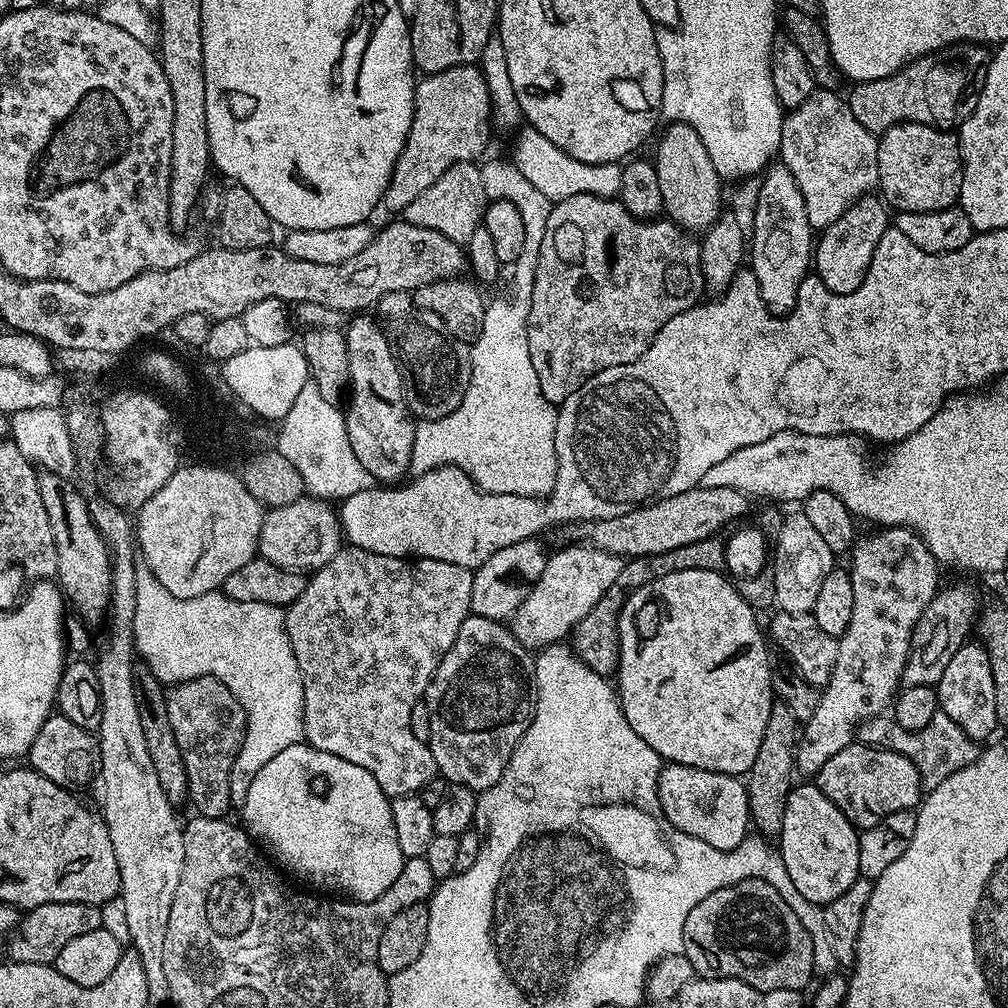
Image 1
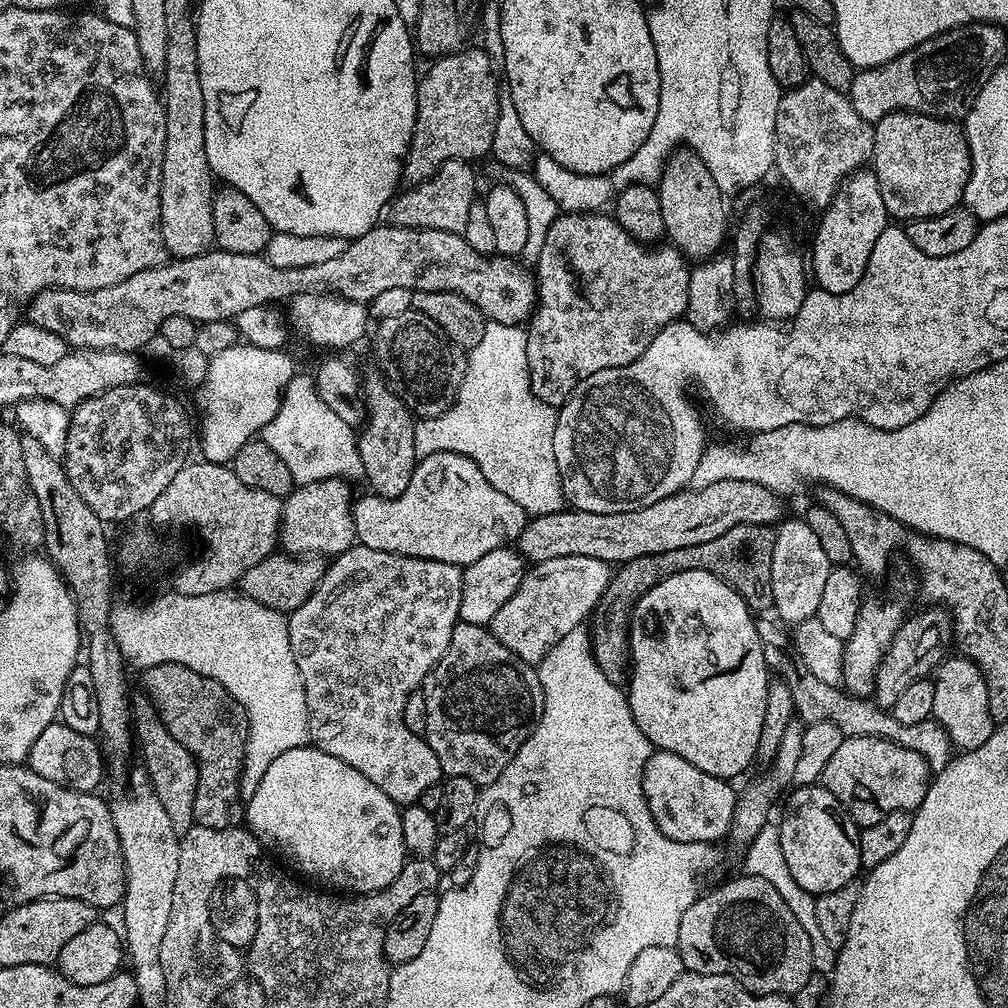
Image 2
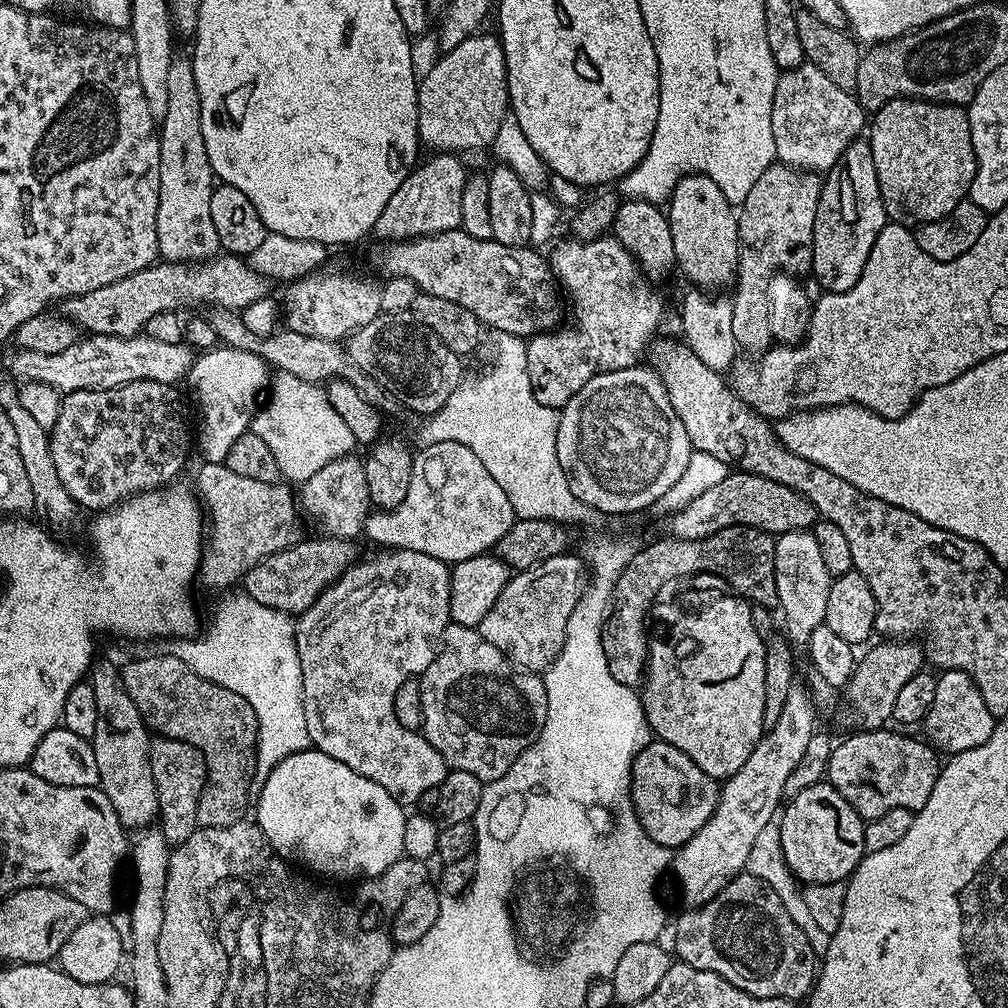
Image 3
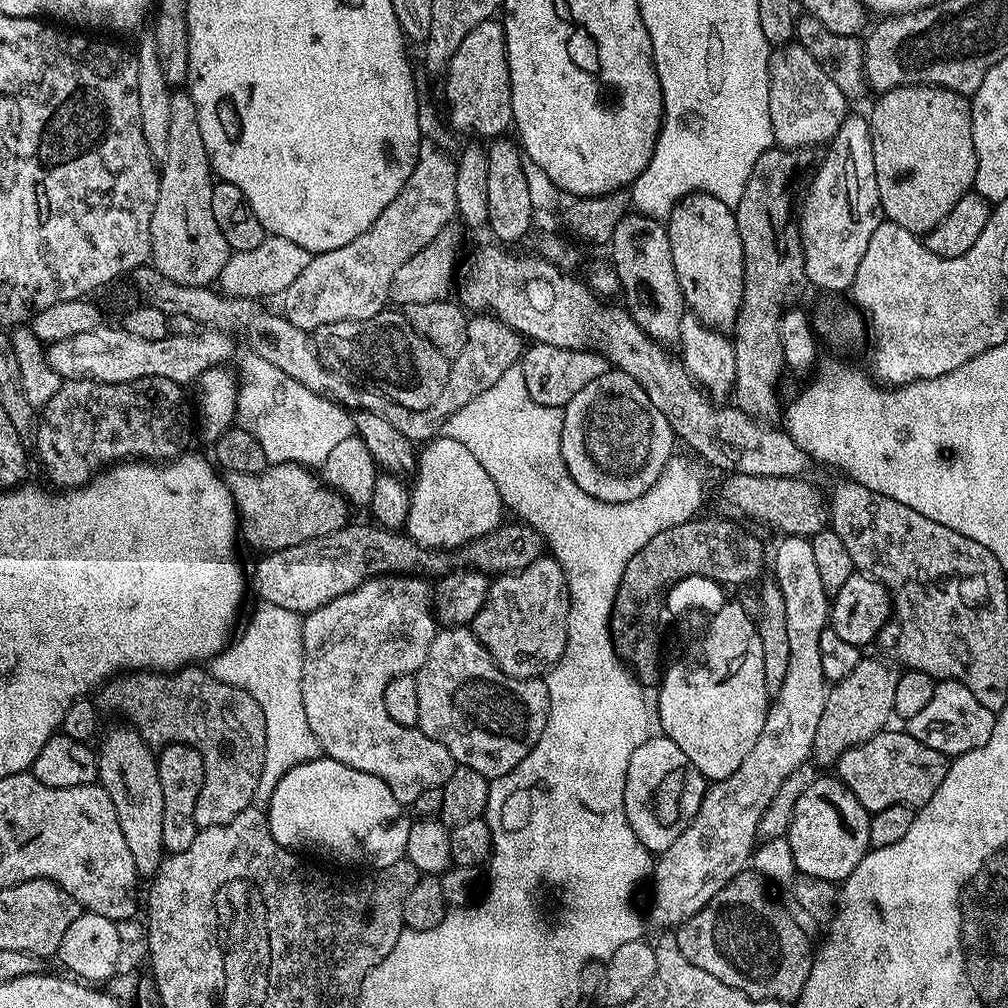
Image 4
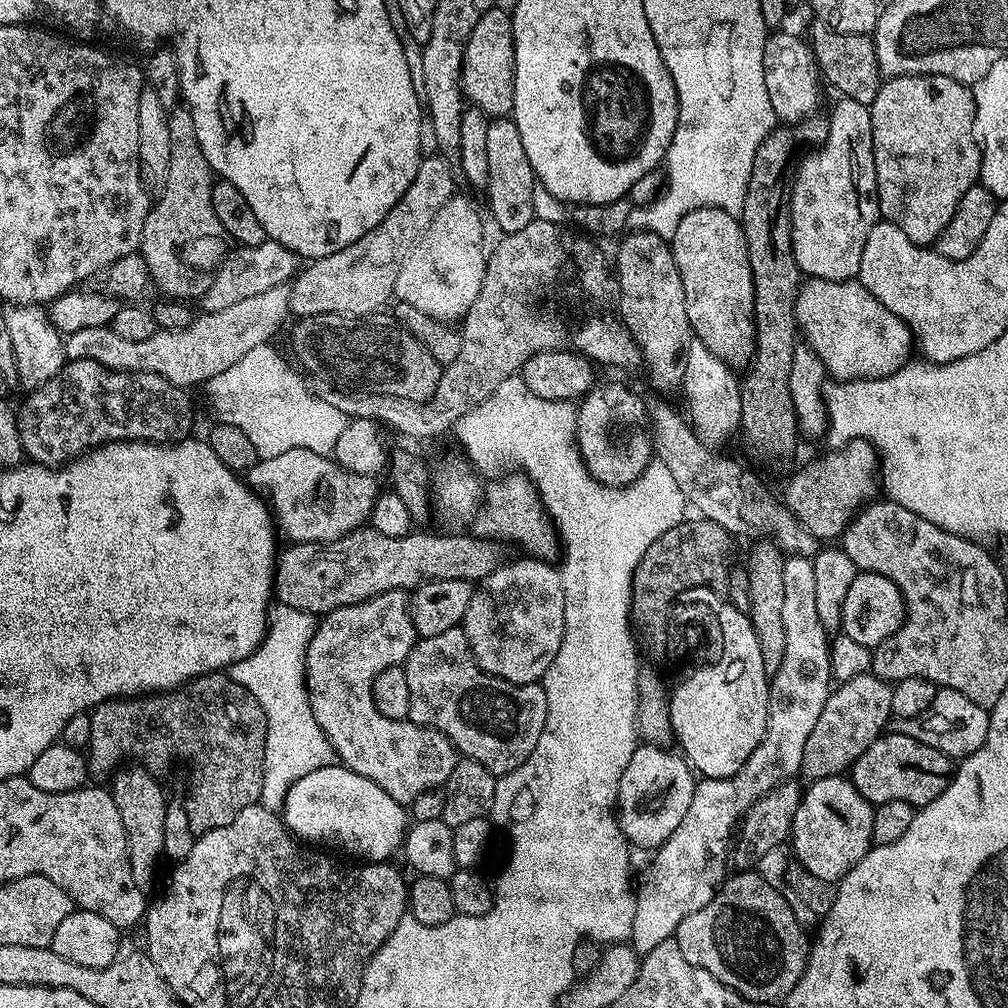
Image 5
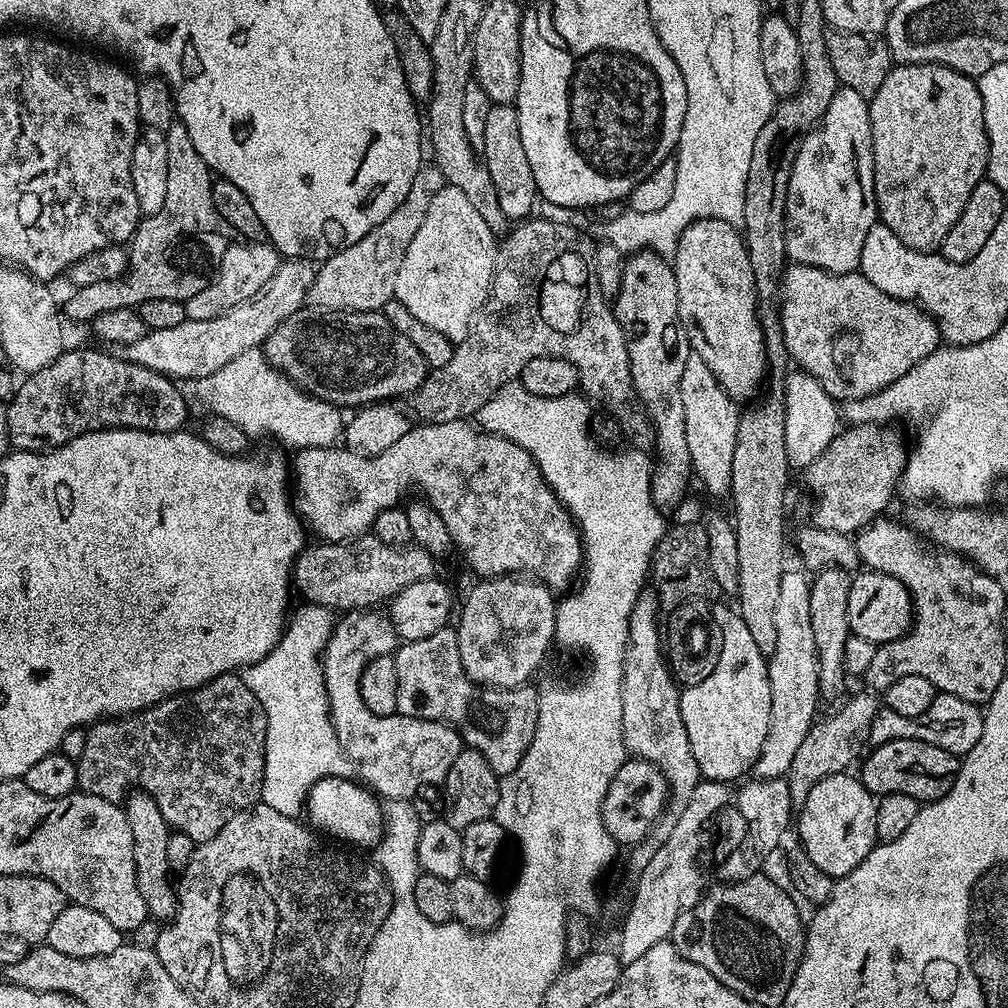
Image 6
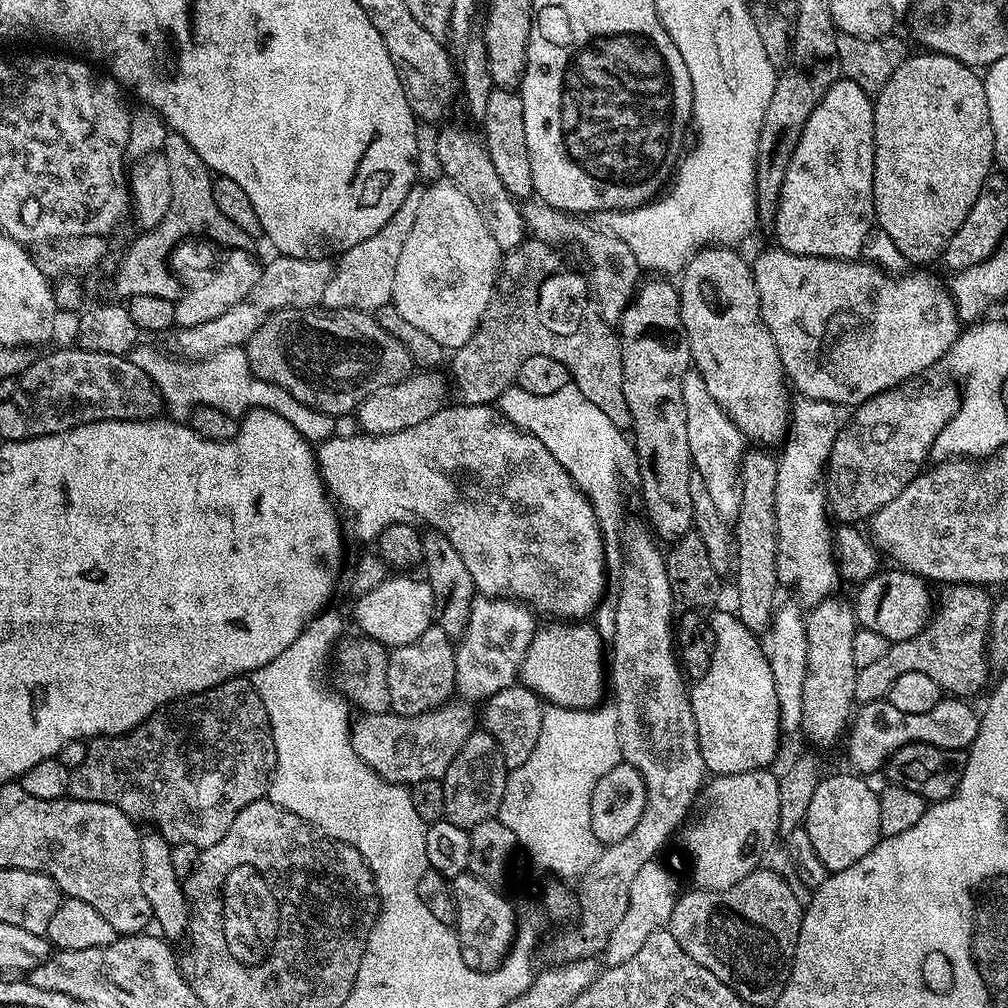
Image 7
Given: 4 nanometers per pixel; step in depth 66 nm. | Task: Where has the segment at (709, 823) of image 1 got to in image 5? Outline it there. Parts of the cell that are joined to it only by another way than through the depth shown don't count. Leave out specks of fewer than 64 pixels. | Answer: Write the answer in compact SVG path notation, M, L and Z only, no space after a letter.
M641 743L634 754L630 754L626 770L622 770L616 799L616 821L633 849L661 848L666 838L678 830L682 818L686 818L690 798L694 798L698 780L693 769L679 751L668 751L672 750L658 744Z

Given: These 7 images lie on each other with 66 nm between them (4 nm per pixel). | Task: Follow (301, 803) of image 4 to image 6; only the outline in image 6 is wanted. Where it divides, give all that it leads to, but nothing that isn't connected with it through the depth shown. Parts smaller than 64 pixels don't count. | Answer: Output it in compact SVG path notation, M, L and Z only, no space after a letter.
M328 776L316 781L308 790L306 816L308 812L307 819L313 829L321 833L329 832L348 844L361 844L371 849L380 843L380 837L384 835L384 808L375 792L353 780L343 776Z

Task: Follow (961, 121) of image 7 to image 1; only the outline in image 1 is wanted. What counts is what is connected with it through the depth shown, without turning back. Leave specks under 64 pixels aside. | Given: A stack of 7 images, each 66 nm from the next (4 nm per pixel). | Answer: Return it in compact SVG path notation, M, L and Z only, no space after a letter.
M905 120L879 133L878 139L878 192L889 209L896 212L929 212L953 207L959 201L964 161L960 159L960 141L955 131Z

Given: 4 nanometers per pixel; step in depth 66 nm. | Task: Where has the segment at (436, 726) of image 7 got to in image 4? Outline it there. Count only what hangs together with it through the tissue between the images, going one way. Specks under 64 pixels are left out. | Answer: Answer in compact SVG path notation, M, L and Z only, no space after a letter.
M412 574L375 576L350 594L342 594L342 598L334 598L334 602L326 602L326 606L307 613L303 617L302 630L302 706L306 706L306 722L310 722L314 738L318 738L321 753L329 760L337 760L354 770L382 778L382 782L390 786L390 794L394 794L394 798L405 806L415 805L416 799L425 790L443 788L450 774L454 774L458 767L450 750L446 750L442 742L430 738L419 727L407 728L394 722L394 718L386 712L383 699L379 695L368 696L368 676L391 678L401 675L402 669L417 667L418 660L408 652L400 652L396 645L403 640L408 644L416 640L416 592L412 589L416 578Z

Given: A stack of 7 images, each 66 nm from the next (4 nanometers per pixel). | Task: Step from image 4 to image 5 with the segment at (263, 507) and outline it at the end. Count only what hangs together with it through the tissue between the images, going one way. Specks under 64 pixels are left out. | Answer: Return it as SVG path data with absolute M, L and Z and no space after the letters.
M286 450L286 454L278 454L274 458L266 458L265 460L257 459L253 468L248 469L246 473L246 483L248 487L255 488L257 492L266 497L267 503L274 513L274 523L278 529L279 535L283 537L283 539L285 536L285 541L294 544L327 544L328 541L342 538L347 532L353 532L356 528L361 527L372 515L372 507L378 495L376 482L377 481L373 479L373 477L363 476L357 472L348 472L342 465L337 464L335 459L314 454L314 450Z

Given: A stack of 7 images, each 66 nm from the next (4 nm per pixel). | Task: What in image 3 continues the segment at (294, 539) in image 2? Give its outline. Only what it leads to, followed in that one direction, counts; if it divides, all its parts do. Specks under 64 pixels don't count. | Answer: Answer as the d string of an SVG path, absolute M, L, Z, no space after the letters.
M349 454L338 458L334 462L326 462L318 474L310 474L308 480L303 481L298 488L298 504L305 513L309 512L318 523L321 524L323 531L330 536L339 536L341 540L350 540L359 537L364 530L364 519L368 517L370 509L373 507L370 498L370 489L366 486L366 470L364 461L356 454Z

